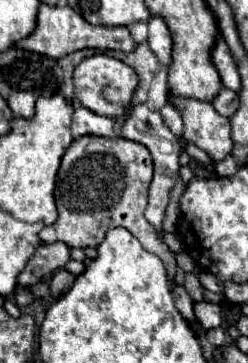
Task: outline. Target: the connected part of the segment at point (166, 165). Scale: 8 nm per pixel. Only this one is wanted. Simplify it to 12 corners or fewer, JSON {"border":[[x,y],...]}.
{"border":[[130,111],[122,135],[154,159],[146,219],[160,231],[180,141],[158,111]]}

